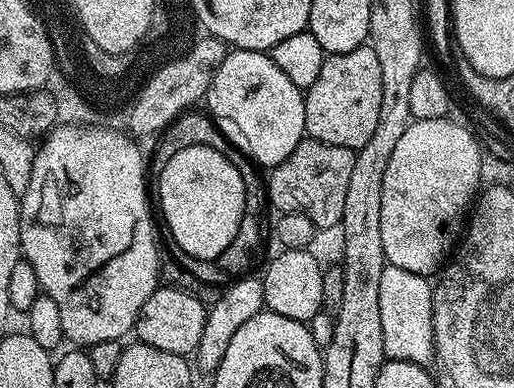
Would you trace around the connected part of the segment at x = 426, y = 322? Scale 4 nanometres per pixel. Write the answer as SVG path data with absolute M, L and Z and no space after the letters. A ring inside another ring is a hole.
M389 265L380 276L380 325L384 328L384 353L386 359L399 359L429 368L436 359L434 350L434 288L425 275L408 273Z

